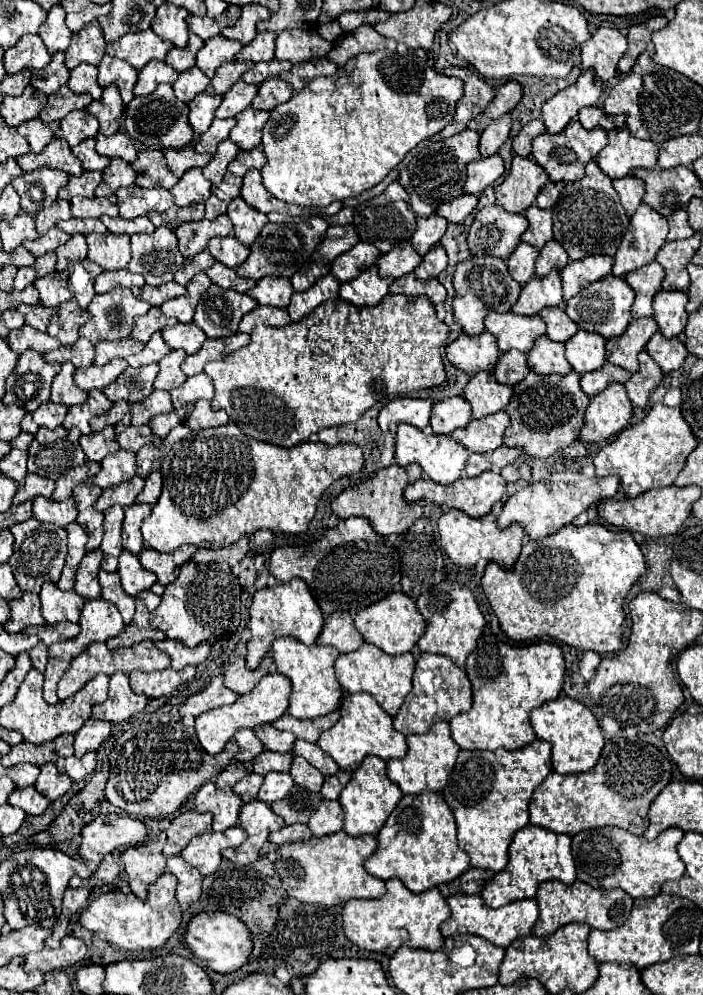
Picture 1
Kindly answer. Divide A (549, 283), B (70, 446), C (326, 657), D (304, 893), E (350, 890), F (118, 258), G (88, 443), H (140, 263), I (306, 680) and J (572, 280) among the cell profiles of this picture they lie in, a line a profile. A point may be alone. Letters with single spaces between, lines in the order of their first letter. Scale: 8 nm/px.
A
B
C I
D E
F
G
H
J

